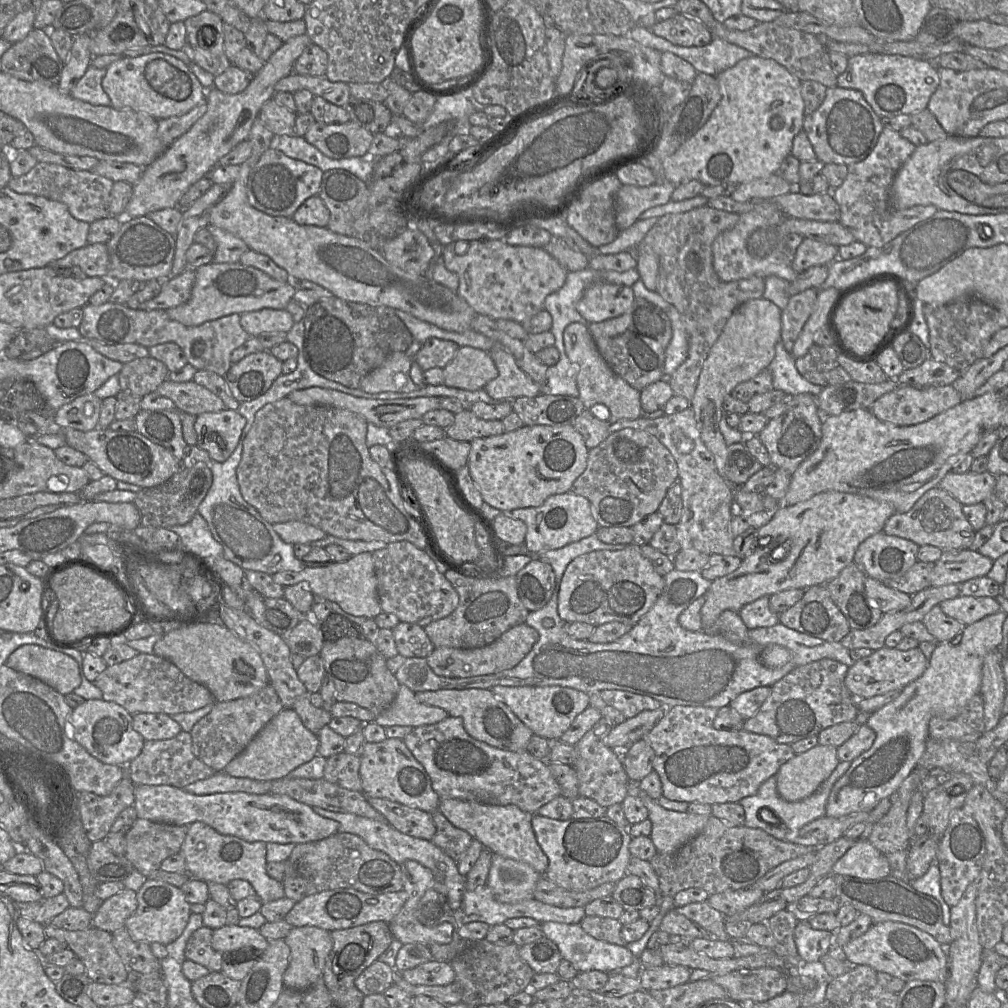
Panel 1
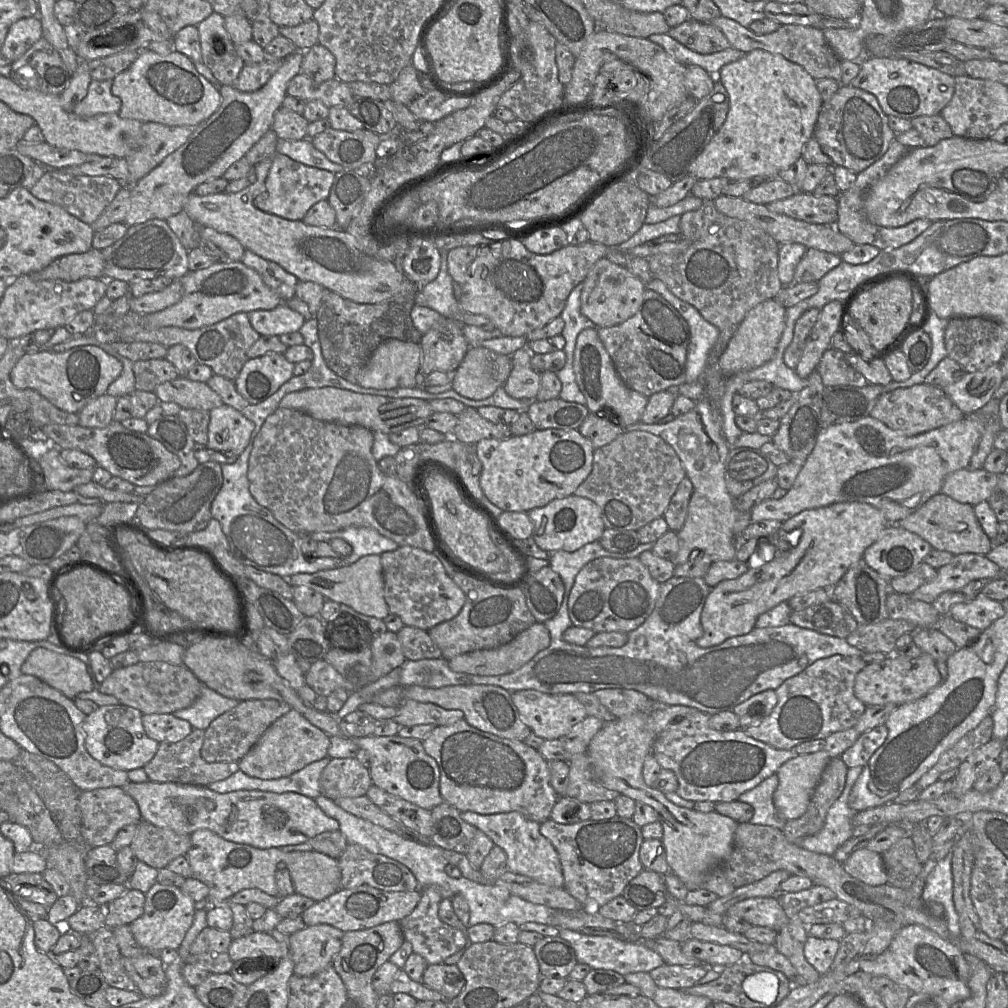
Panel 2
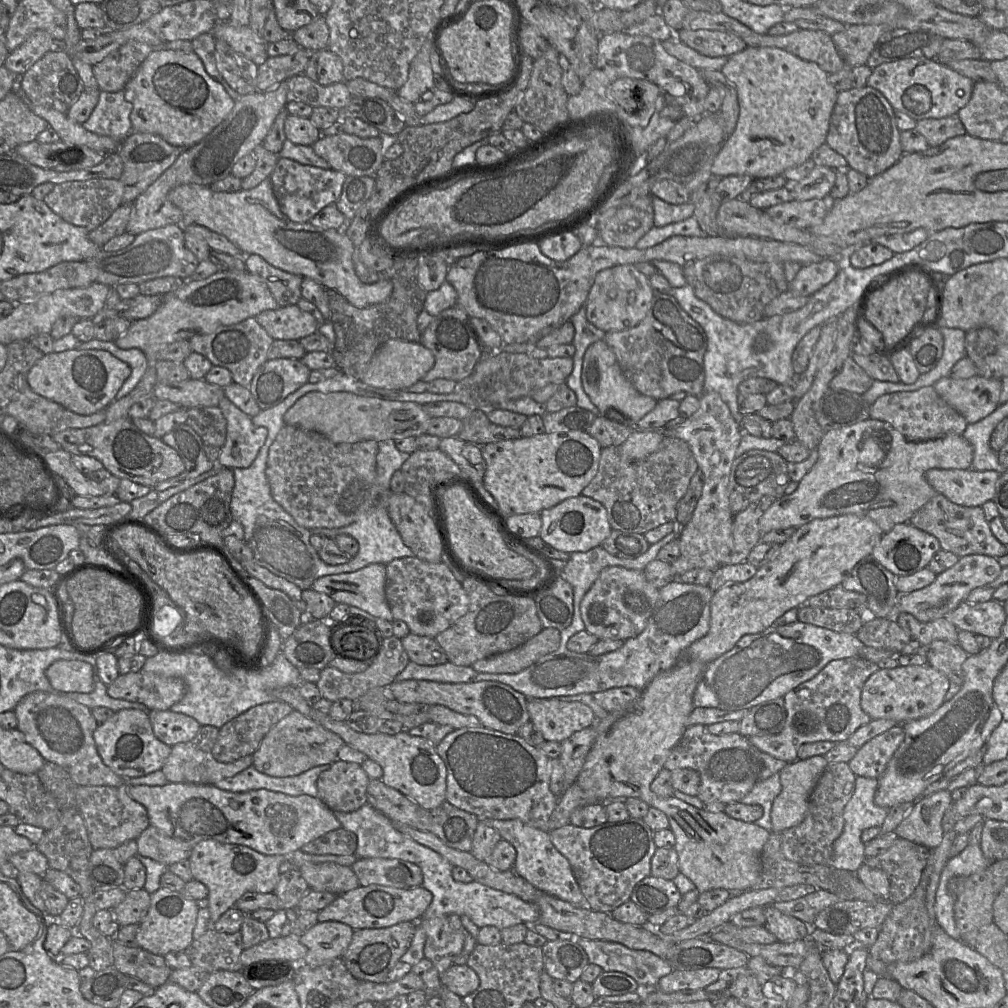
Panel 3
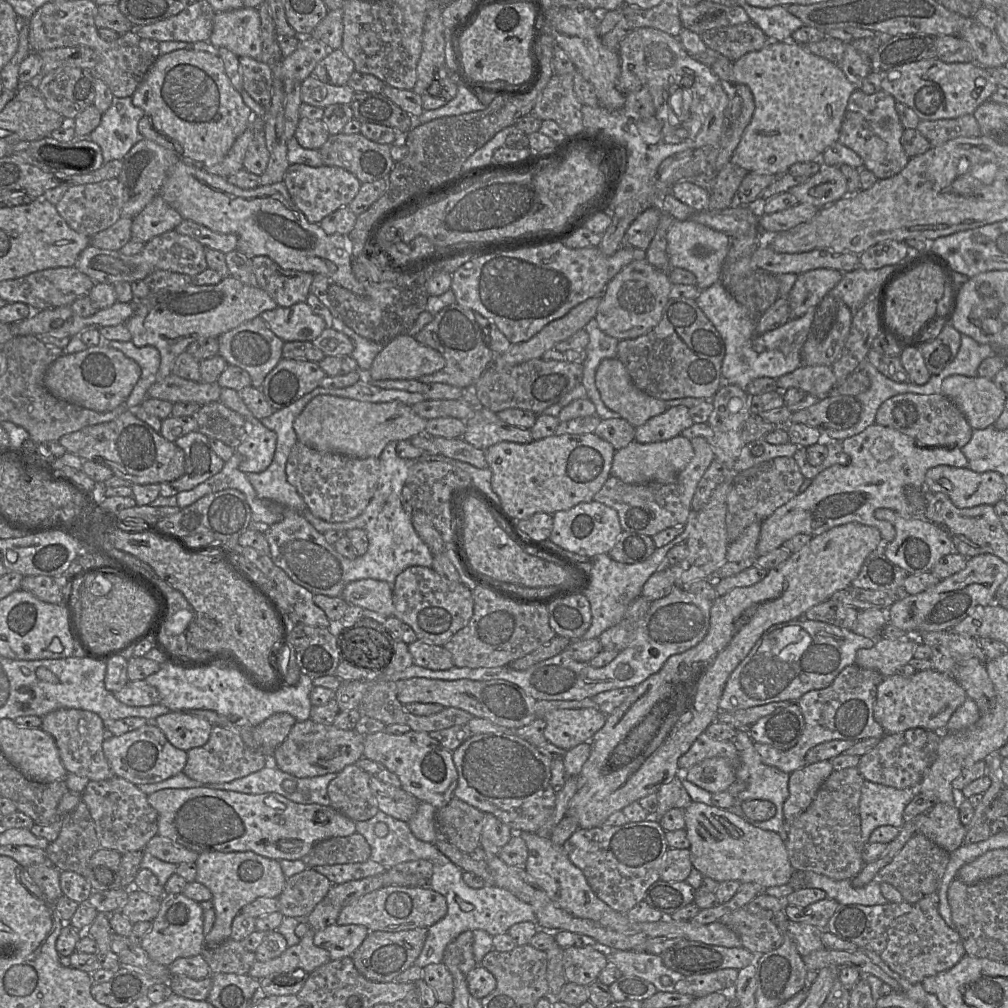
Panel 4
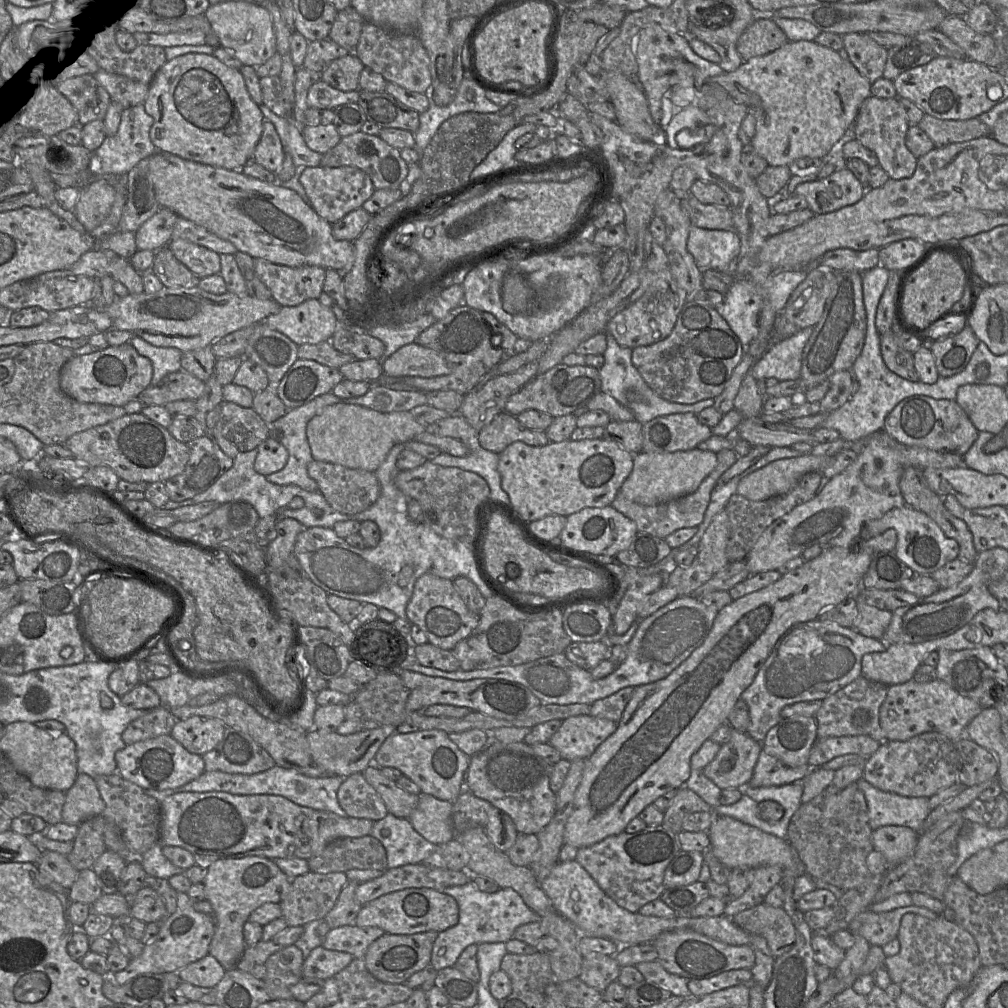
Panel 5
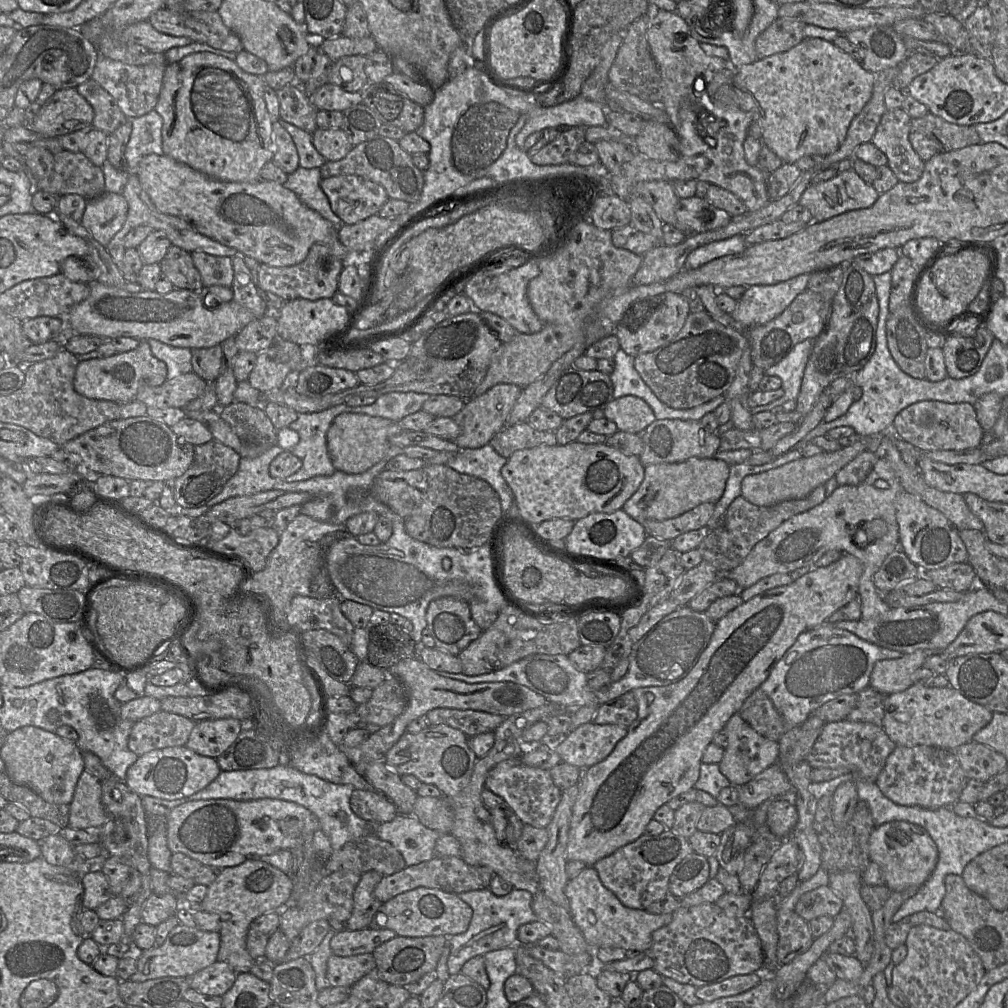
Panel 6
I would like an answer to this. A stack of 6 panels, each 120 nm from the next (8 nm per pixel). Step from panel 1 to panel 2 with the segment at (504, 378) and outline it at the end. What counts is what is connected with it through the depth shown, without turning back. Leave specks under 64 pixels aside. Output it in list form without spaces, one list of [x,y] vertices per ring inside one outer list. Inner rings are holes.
[[[527,348],[519,349],[510,356],[512,369],[502,387],[514,399],[533,401],[538,394],[540,373],[531,368],[531,356]]]

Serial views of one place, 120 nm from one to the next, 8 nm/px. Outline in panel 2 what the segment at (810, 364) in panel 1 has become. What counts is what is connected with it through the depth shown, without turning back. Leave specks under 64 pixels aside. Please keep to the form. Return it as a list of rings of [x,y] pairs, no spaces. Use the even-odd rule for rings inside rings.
[[[829,348],[823,353],[816,371],[826,387],[836,385],[863,387],[868,384],[867,379],[847,363],[845,353],[835,348]]]

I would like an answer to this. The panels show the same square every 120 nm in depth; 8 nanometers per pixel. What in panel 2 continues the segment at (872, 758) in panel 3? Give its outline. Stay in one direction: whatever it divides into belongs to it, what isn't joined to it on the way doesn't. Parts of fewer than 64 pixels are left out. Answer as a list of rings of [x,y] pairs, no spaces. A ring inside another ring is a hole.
[[[885,725],[873,728],[858,736],[853,746],[839,757],[848,768],[865,766],[875,751],[883,745],[888,735]]]

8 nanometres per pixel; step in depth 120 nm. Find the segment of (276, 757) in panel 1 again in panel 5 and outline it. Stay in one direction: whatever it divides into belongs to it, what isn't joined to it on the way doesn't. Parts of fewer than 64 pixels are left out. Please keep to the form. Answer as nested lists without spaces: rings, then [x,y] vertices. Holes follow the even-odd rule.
[[[378,725],[374,729],[363,729],[348,735],[312,728],[307,731],[306,738],[311,756],[318,766],[322,767],[327,774],[347,777],[353,773],[362,773],[373,764],[374,756],[381,744],[394,732],[396,727],[392,725]]]

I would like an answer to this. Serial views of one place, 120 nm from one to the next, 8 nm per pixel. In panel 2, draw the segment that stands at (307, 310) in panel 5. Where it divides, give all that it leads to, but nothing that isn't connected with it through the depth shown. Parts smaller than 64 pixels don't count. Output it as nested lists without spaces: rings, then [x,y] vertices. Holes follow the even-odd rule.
[[[281,303],[272,310],[255,310],[248,314],[252,327],[260,336],[280,336],[299,332],[305,318],[292,310],[286,303]]]

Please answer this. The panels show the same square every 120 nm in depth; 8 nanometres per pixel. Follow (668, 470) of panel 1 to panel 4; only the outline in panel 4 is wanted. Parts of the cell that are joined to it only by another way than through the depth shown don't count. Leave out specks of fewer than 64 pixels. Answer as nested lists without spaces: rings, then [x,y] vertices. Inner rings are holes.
[[[703,437],[690,439],[694,456],[680,471],[674,483],[648,482],[646,484],[627,484],[610,475],[593,500],[614,509],[624,532],[641,533],[653,536],[665,529],[685,525],[692,512],[691,504],[698,483],[715,459],[710,443]]]

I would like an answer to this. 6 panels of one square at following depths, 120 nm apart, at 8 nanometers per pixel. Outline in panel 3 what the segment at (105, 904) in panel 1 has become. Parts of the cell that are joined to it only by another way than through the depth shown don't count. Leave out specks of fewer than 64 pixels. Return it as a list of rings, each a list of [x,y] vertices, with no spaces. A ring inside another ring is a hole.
[[[144,889],[126,891],[124,900],[112,909],[112,914],[120,927],[140,924],[146,917],[151,902],[151,894]]]

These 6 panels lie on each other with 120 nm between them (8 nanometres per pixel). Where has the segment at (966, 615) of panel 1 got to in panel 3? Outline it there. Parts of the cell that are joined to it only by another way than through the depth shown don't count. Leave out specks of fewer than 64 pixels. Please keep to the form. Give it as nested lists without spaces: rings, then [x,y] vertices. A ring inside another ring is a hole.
[[[989,600],[984,603],[962,602],[949,618],[958,630],[985,635],[991,639],[1000,636],[1006,621],[1002,603]]]

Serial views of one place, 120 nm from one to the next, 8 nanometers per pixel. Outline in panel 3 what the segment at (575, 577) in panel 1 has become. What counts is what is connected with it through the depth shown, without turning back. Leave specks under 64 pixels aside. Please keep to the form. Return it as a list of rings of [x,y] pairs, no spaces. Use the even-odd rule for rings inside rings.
[[[611,566],[603,569],[580,603],[585,629],[598,639],[626,641],[647,626],[659,598],[659,589],[650,584],[644,571]]]

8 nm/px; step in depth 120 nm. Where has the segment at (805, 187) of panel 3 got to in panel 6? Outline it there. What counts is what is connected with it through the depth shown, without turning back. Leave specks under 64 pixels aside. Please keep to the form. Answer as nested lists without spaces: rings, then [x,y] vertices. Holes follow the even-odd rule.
[[[849,169],[829,180],[811,183],[803,192],[799,204],[809,209],[814,221],[821,222],[847,211],[868,208],[876,202],[879,195],[872,184],[867,184],[856,171]]]

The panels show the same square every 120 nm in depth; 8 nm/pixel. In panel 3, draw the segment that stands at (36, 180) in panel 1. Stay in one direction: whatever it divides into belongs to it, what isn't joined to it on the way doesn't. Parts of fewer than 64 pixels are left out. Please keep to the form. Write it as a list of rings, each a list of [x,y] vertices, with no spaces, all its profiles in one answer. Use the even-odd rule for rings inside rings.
[[[90,179],[55,184],[44,202],[63,220],[88,232],[103,224],[123,204],[123,185],[120,179]]]

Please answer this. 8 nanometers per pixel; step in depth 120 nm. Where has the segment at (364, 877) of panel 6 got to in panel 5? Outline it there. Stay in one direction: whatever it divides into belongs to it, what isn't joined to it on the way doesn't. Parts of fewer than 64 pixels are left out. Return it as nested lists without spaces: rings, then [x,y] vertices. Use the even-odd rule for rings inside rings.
[[[348,882],[342,889],[335,906],[325,916],[324,921],[333,929],[354,925],[362,907],[355,898],[355,890],[360,883]]]

